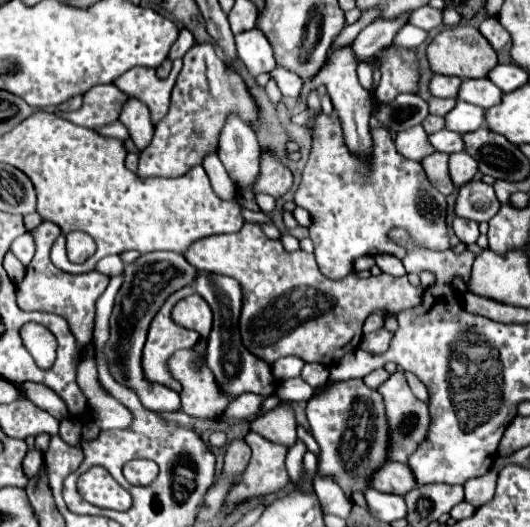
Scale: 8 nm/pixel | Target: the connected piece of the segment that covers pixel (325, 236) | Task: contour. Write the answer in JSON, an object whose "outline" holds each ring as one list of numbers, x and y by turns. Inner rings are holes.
{"outline":[[320,113,312,123,312,151,306,169,302,173,300,187,294,195,294,201,296,205,308,209,312,215,310,239,314,243,316,261,326,277,334,279,346,277,350,265,362,255,374,257,380,253,388,253,402,259,404,249,388,239,388,231,392,227,404,227,416,239,418,245,428,245,430,249,438,251,450,247,450,237,446,227,446,207,448,207,446,197,438,189,434,189,420,163,410,161,396,151,394,139,386,127,370,127,370,135,372,135,372,153,354,155,344,143,342,123,338,115]]}

